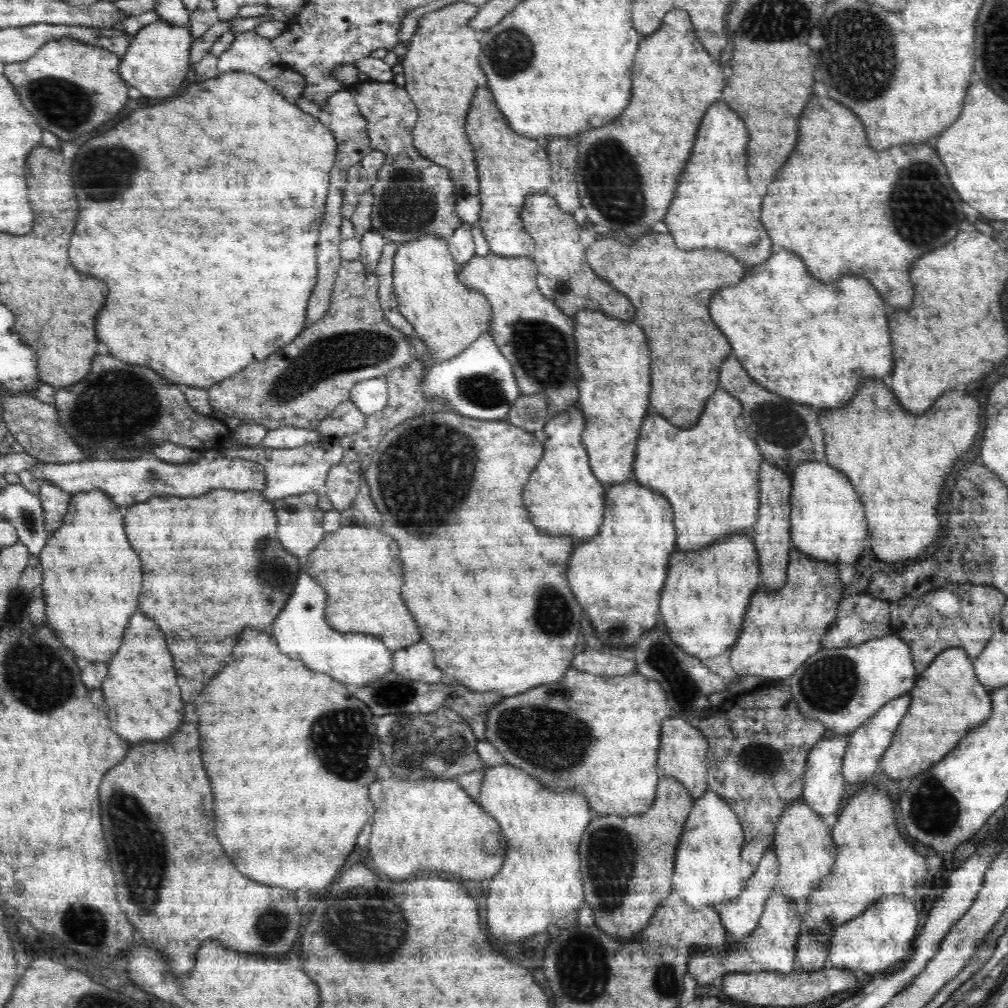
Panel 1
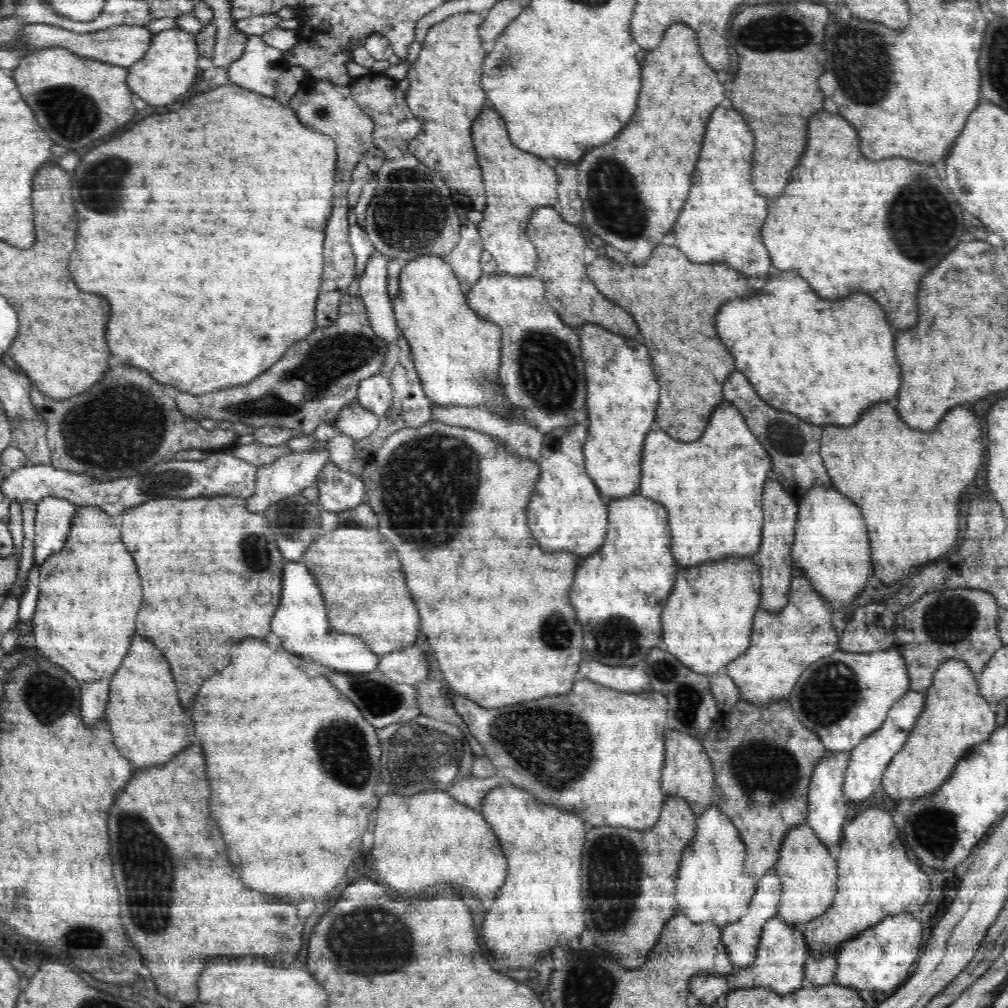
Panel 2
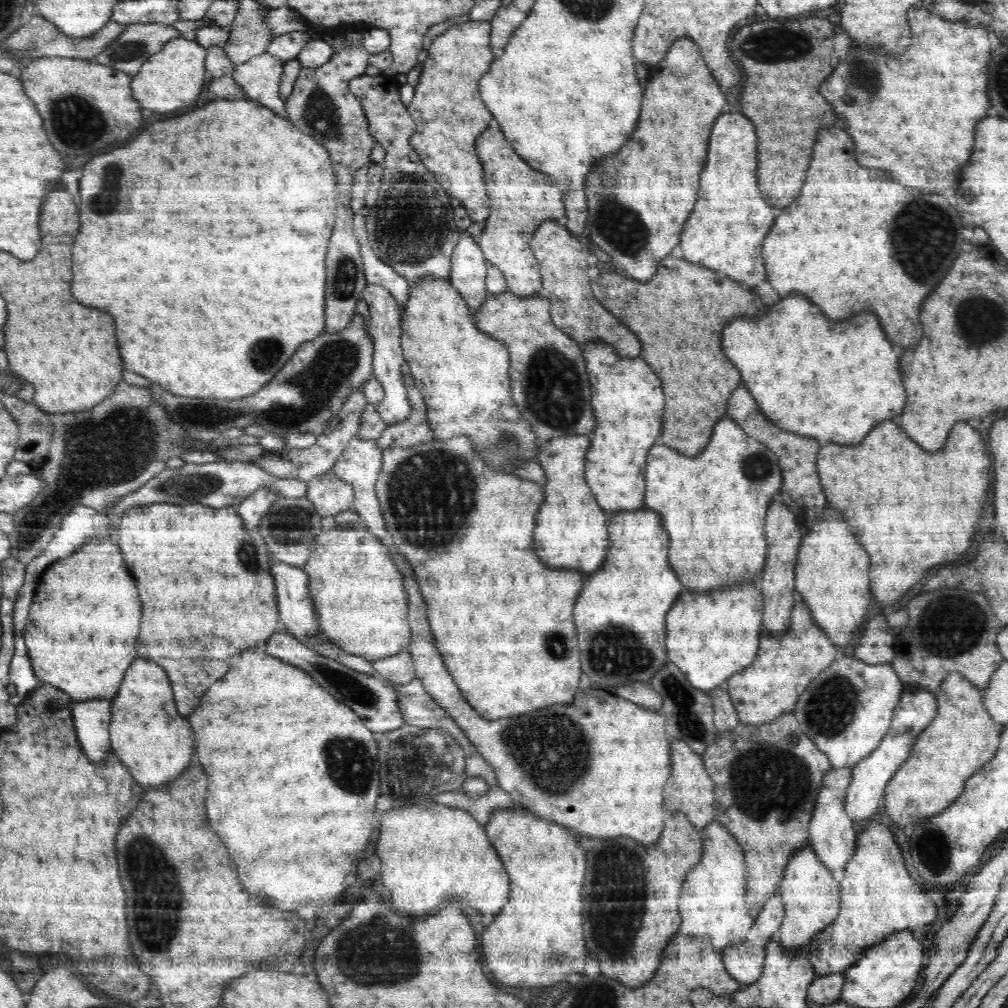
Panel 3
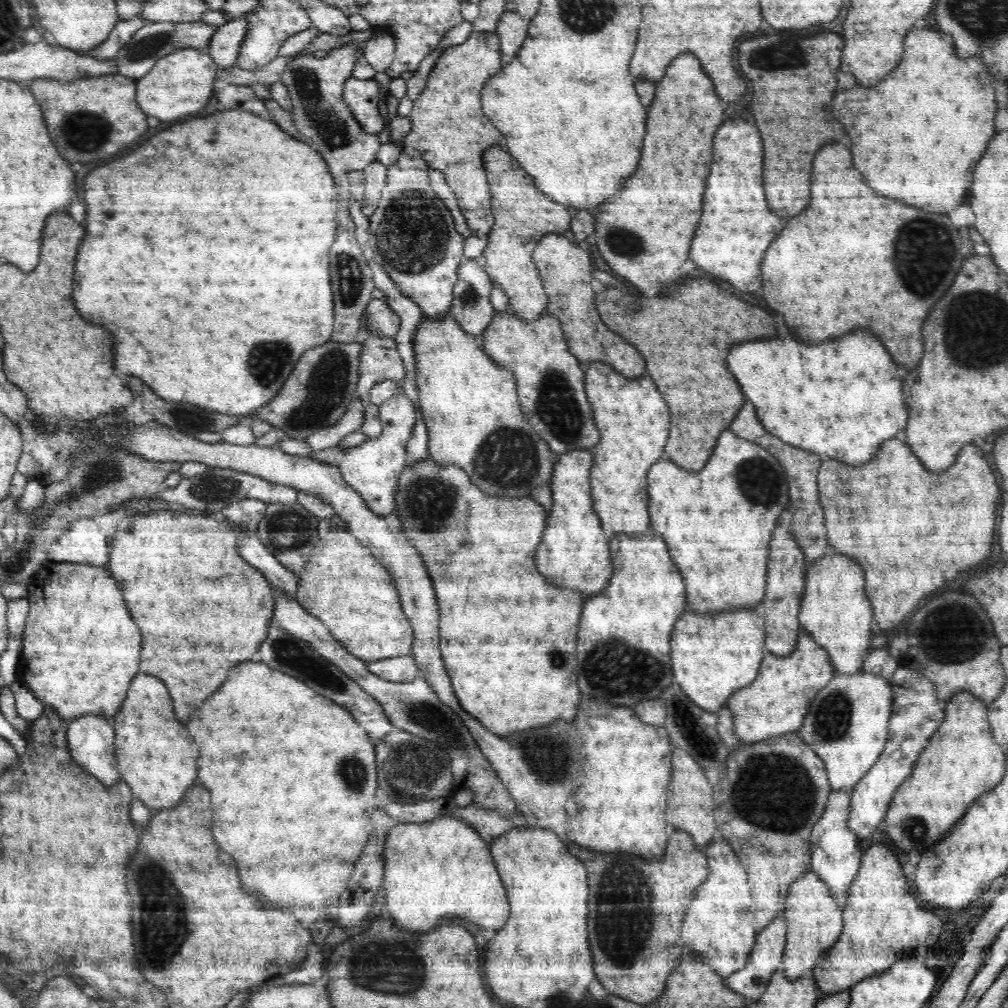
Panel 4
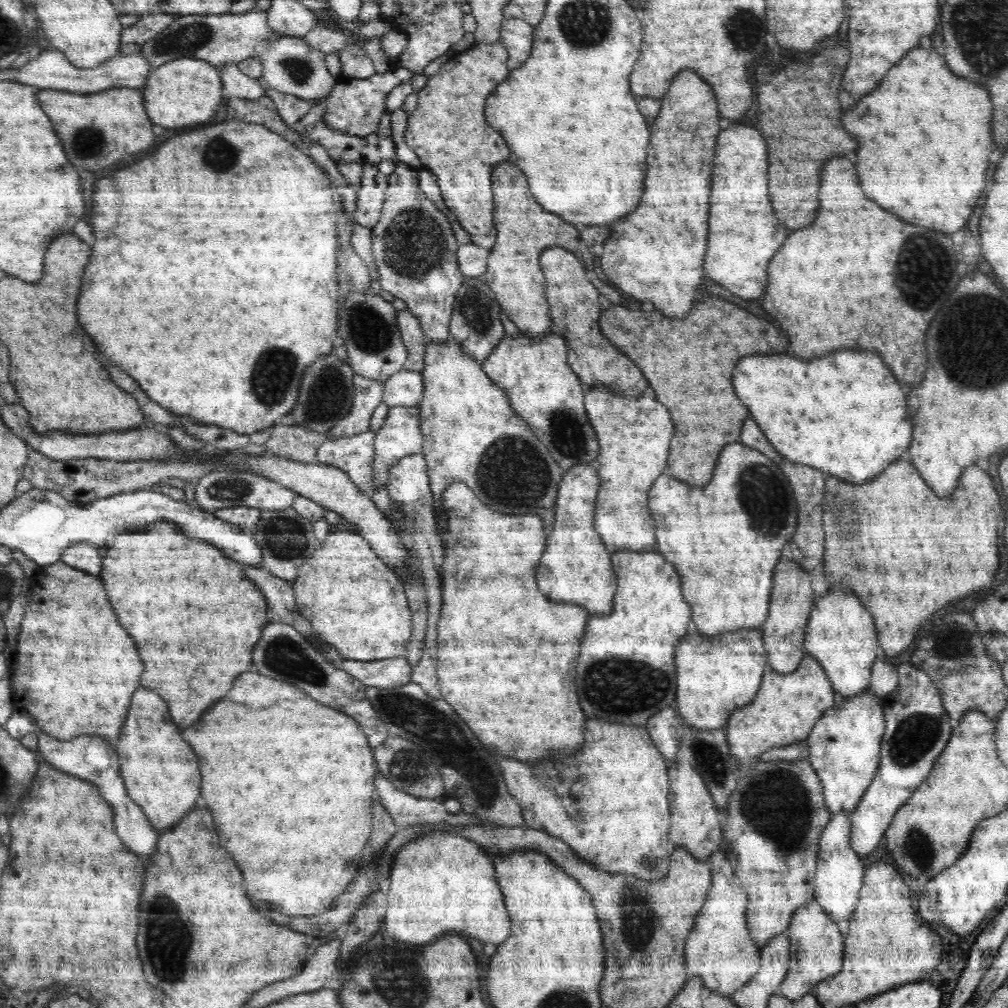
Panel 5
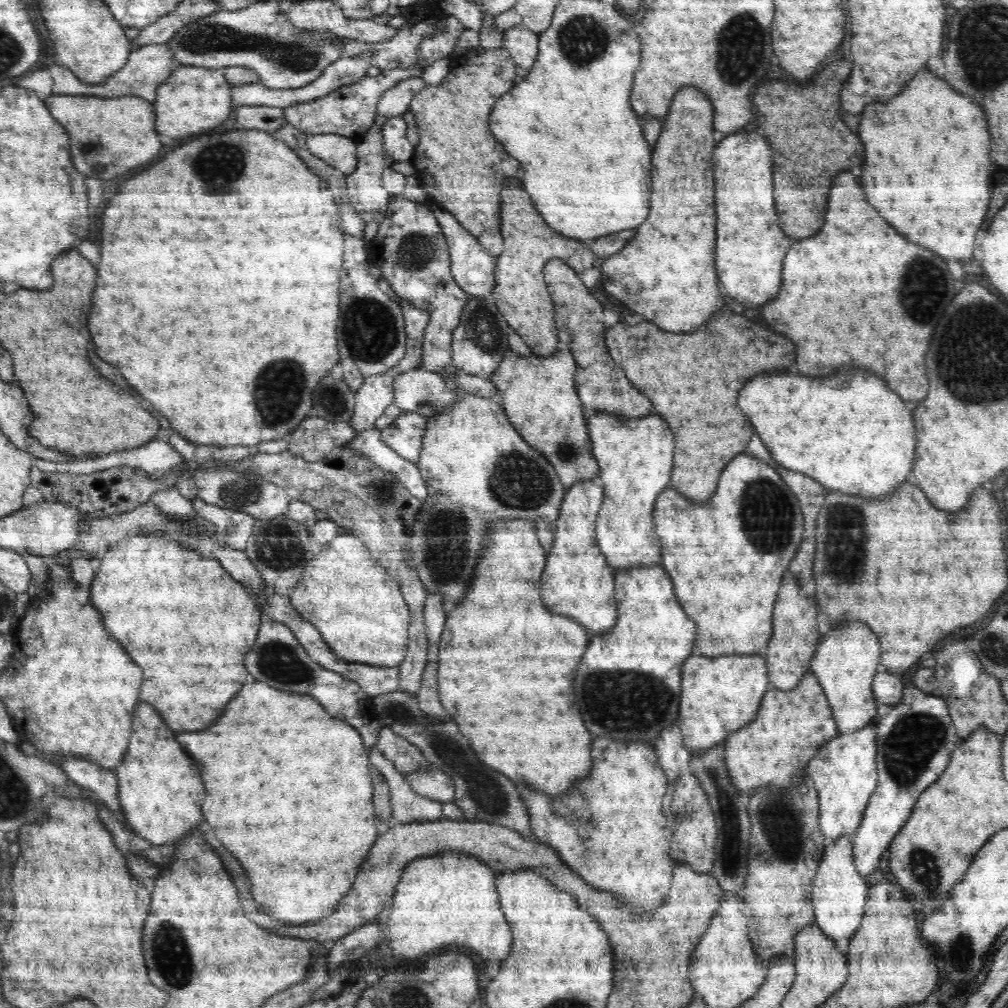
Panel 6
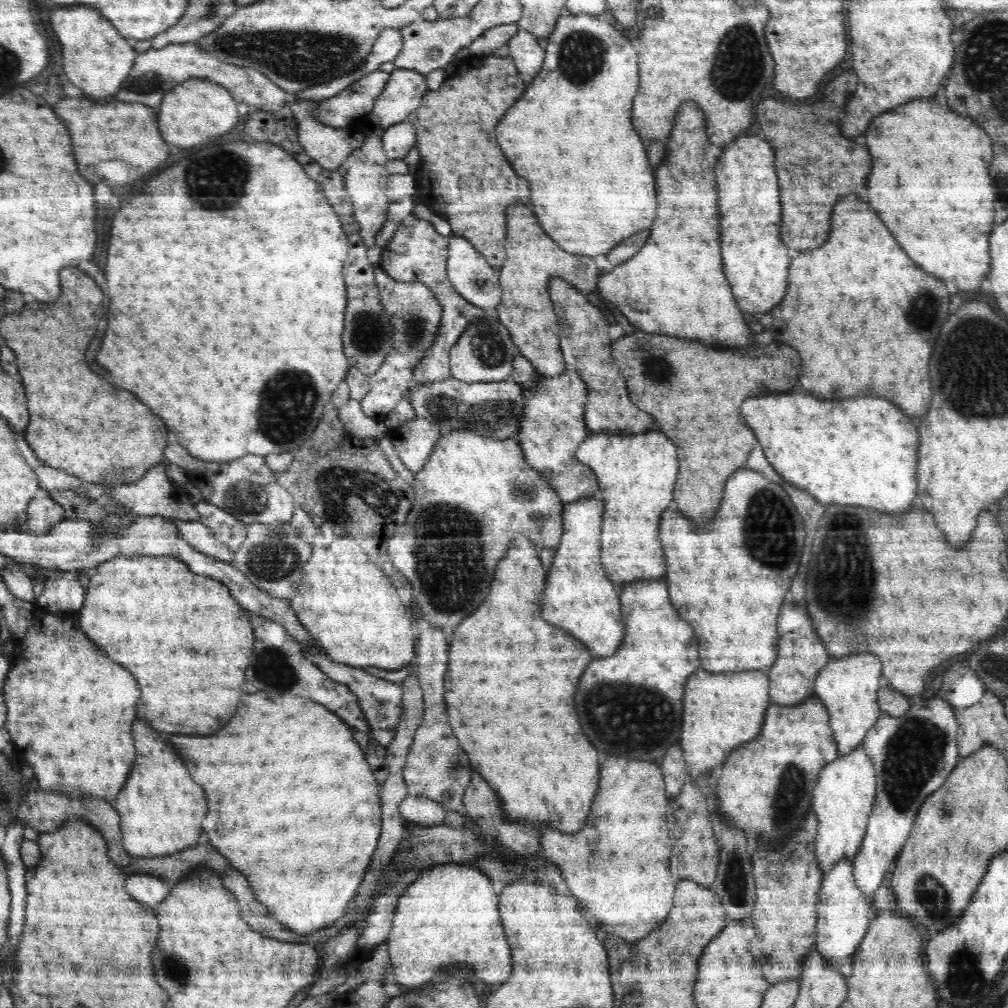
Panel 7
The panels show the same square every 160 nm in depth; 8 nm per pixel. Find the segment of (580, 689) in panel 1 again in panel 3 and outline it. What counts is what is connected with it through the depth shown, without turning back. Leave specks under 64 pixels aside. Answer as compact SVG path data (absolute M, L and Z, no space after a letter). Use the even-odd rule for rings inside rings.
M392 552L394 556L394 562L398 562L402 566L402 574L404 575L404 585L406 594L410 594L410 614L409 622L411 628L411 638L408 651L411 653L414 663L415 673L418 679L422 681L427 693L452 717L457 726L460 727L466 736L470 739L470 742L477 747L478 752L494 767L496 778L498 779L499 786L501 786L512 800L525 810L528 810L538 818L549 819L552 822L561 823L562 826L569 827L570 830L576 832L578 837L598 836L598 838L616 838L616 836L628 836L628 838L634 838L636 842L642 842L642 845L652 846L658 842L660 834L667 818L667 812L664 806L664 788L666 786L666 780L670 776L670 744L671 739L666 733L666 719L665 715L660 710L642 710L638 708L636 704L626 700L625 698L614 698L612 694L604 692L604 690L580 690L576 694L576 702L570 704L570 706L550 706L550 708L544 708L544 710L538 710L538 712L530 712L530 714L524 714L524 716L514 716L514 718L504 718L504 720L490 720L482 718L470 706L469 702L466 702L465 698L462 698L462 693L458 688L458 685L453 681L452 675L446 670L444 661L441 656L441 652L436 646L434 635L430 630L430 622L426 617L426 602L422 599L422 594L418 590L418 581L414 578L414 571L410 568L410 562L406 560L398 552Z

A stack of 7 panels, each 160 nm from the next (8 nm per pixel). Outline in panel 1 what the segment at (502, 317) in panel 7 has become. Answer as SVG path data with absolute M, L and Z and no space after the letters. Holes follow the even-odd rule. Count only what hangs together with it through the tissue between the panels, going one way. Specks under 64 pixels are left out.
M478 88L468 112L465 132L477 160L480 186L481 217L478 226L490 245L490 254L501 255L504 258L520 258L523 255L532 257L535 252L533 238L525 231L521 212L528 194L536 194L539 191L549 192L552 174L550 174L551 164L546 150L540 147L536 139L526 138L525 135L518 134L510 127L488 88Z

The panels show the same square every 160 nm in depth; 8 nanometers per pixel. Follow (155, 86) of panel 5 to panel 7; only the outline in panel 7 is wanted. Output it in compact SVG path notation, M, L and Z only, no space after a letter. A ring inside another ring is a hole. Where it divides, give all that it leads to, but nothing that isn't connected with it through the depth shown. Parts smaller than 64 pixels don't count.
M190 78L166 92L160 108L160 132L162 138L178 148L190 148L206 144L218 136L228 134L239 122L238 109L230 91L205 78Z

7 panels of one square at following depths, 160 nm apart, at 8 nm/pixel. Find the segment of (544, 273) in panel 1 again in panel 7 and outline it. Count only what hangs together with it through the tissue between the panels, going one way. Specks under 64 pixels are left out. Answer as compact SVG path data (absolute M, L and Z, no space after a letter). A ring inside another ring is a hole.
M550 278L548 290L555 308L559 326L559 341L565 366L572 368L584 381L588 390L585 408L585 423L593 434L646 434L652 430L652 417L640 410L631 400L625 378L612 357L612 340L608 335L609 322L598 307L585 297L585 292L576 290L561 278Z

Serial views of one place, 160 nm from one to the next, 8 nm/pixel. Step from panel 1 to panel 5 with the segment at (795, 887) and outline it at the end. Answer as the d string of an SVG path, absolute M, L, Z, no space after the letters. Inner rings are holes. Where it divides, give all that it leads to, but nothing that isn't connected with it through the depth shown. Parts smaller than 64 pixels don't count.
M815 899L794 910L787 930L790 939L789 968L778 990L784 998L800 1000L806 994L814 993L818 982L836 976L842 970L845 936L840 933L838 925L830 918L826 918L826 913Z

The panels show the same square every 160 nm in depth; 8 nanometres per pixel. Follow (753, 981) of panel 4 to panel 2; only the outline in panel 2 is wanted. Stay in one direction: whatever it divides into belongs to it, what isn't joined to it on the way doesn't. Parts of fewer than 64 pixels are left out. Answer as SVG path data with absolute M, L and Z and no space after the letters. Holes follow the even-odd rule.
M775 869L767 871L757 882L757 889L751 898L744 917L738 918L736 922L726 924L721 929L724 946L729 953L729 959L736 968L750 966L754 962L756 950L762 936L762 928L768 918L779 914L780 894L782 883Z

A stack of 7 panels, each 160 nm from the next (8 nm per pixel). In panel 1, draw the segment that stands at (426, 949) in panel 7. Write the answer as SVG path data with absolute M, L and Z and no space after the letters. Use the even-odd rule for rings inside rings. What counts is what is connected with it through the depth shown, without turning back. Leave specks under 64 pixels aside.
M392 776L370 786L370 800L378 810L372 822L370 856L382 874L400 874L392 878L408 880L422 870L440 870L466 880L486 880L502 868L506 839L501 826L456 779Z

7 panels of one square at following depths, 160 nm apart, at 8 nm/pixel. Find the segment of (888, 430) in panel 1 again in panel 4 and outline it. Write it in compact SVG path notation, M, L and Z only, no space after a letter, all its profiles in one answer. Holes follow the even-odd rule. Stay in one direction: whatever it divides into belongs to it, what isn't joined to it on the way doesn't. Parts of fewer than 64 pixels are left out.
M896 438L884 442L876 458L862 468L823 458L818 468L817 485L828 542L838 554L848 554L862 562L862 570L866 570L866 597L873 609L873 619L885 634L904 624L904 618L920 606L916 602L956 580L960 572L990 558L1000 494L996 478L984 454L976 446L962 448L950 470L934 474L928 472L920 460L910 454L910 448ZM958 548L960 564L946 564L952 562Z

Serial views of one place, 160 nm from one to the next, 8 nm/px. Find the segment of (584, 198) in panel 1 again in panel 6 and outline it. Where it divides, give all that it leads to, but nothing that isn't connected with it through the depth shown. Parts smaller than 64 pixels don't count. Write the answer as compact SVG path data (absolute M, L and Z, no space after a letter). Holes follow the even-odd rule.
M686 88L676 94L656 150L652 151L652 208L646 222L638 228L636 238L621 252L605 258L601 279L604 290L620 302L626 302L628 294L639 294L639 303L624 303L632 314L642 314L645 321L668 332L692 332L706 324L712 314L722 306L722 294L718 292L718 276L714 266L716 246L716 212L714 212L714 178L712 178L712 130L714 110L708 98L694 88Z

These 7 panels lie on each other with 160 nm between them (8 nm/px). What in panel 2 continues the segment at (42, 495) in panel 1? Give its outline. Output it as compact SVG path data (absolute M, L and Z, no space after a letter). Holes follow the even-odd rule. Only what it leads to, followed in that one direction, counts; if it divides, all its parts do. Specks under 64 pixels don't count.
M46 496L37 503L37 512L35 516L35 539L34 539L34 557L33 562L42 564L46 558L60 552L66 544L66 538L71 532L72 518L76 514L78 506L69 500Z

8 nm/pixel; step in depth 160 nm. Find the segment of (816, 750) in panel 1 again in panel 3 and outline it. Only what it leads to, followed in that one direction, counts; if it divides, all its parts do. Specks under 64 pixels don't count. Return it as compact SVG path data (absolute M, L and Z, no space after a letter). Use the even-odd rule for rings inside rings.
M849 766L830 768L823 775L822 788L815 799L814 812L809 826L809 846L816 851L820 861L825 864L831 872L840 872L846 869L846 864L850 862L851 855L854 854L854 842L856 842L856 830L854 821L846 814L845 802L848 786L851 783L852 768Z

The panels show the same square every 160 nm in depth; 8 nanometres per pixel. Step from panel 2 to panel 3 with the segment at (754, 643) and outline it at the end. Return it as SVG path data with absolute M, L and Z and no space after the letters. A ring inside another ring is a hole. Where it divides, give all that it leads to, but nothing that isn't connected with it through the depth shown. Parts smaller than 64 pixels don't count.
M796 598L791 611L789 630L778 638L766 631L762 624L759 636L758 652L754 663L738 674L732 674L726 682L726 689L738 714L739 722L760 727L764 722L771 722L782 714L794 712L800 694L808 684L841 655L841 650L826 636L826 632L814 623L810 607Z

